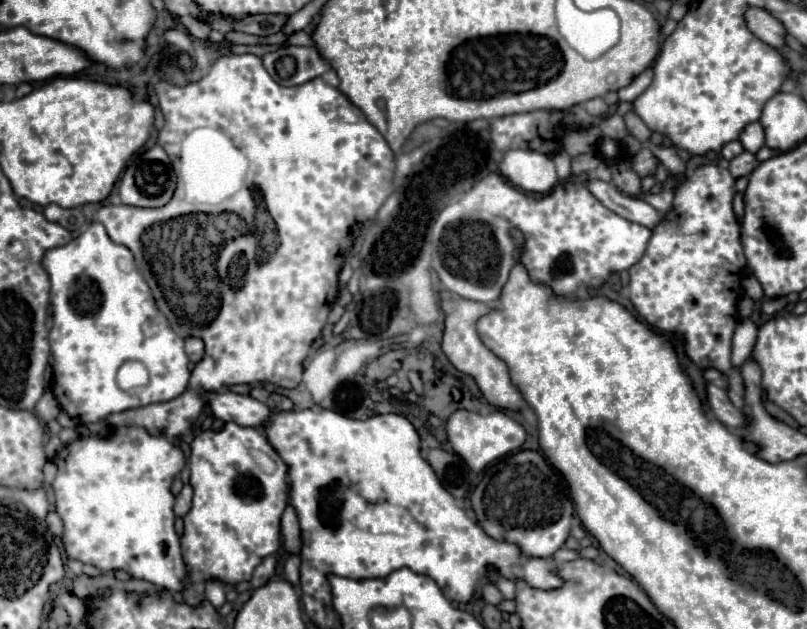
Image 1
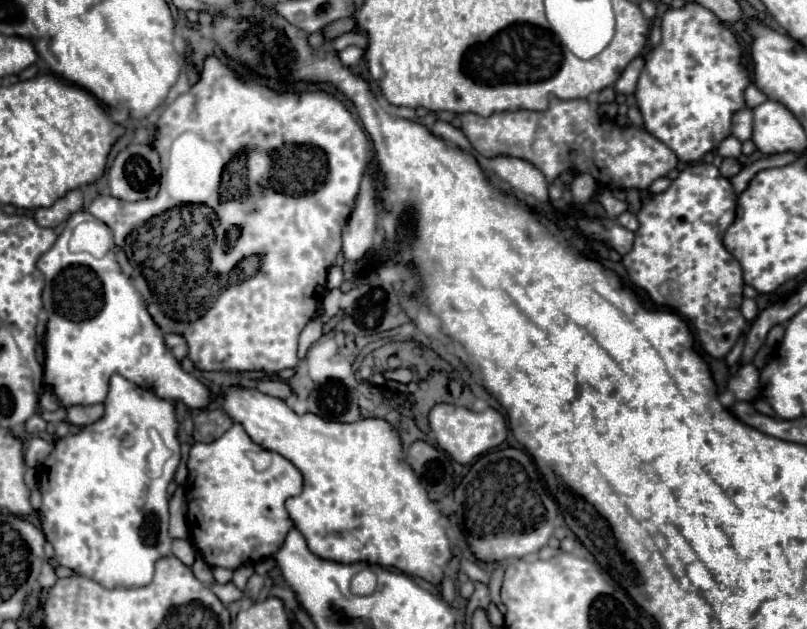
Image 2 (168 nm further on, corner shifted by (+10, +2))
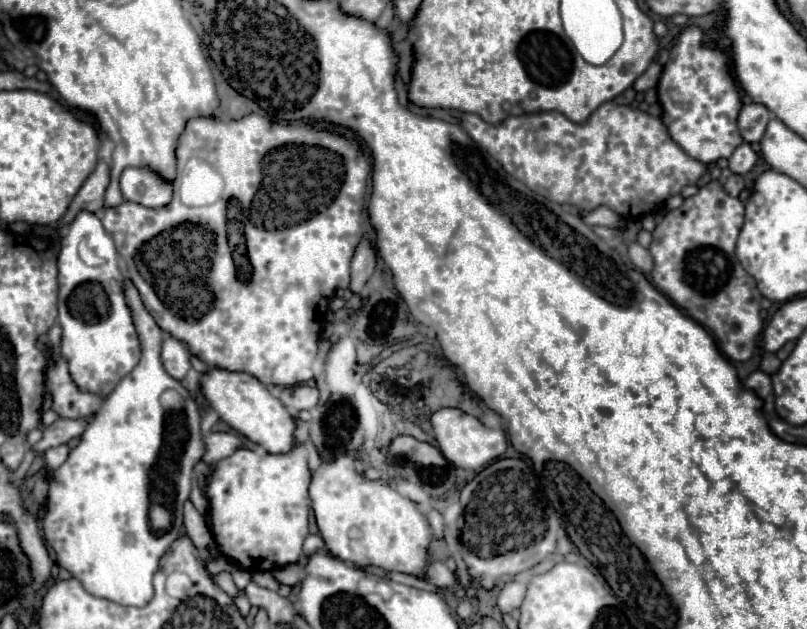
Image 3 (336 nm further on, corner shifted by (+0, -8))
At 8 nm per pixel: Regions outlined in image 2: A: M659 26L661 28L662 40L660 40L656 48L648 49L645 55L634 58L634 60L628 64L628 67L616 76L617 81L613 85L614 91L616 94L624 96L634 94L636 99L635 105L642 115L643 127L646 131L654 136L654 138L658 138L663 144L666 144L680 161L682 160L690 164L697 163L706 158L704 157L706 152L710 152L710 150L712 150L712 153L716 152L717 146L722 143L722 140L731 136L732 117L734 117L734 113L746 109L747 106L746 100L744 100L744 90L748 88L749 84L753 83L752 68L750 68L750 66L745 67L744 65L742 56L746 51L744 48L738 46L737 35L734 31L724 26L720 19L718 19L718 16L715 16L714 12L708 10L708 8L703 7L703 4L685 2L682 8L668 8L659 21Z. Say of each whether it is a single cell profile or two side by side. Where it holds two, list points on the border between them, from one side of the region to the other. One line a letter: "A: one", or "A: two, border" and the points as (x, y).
A: two, border (643, 56), (644, 63), (638, 76), (634, 93)

